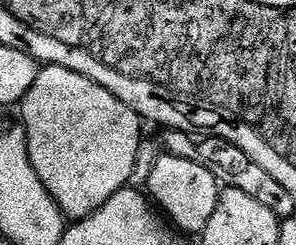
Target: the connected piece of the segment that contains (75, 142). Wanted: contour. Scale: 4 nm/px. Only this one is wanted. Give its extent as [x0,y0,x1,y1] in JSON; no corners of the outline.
[22,65,142,221]

